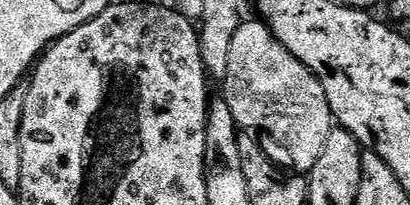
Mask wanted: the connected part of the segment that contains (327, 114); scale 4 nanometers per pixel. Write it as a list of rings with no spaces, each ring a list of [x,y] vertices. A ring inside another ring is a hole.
[[[244,21],[233,35],[229,50],[228,75],[221,80],[222,98],[226,99],[229,109],[235,118],[235,125],[251,133],[264,131],[272,135],[287,150],[296,172],[309,173],[313,165],[317,165],[317,157],[321,157],[321,149],[325,149],[325,141],[329,141],[329,133],[333,126],[333,116],[329,109],[329,101],[325,97],[325,89],[319,79],[301,61],[291,58],[288,51],[273,37],[273,33],[262,21]]]

